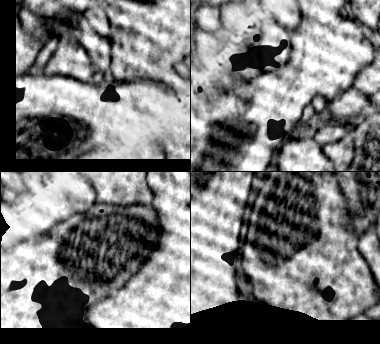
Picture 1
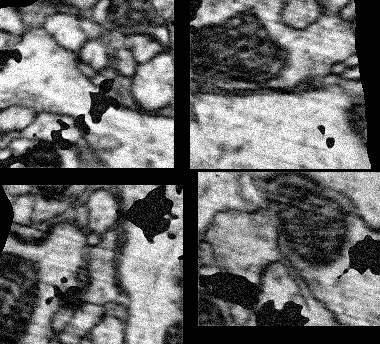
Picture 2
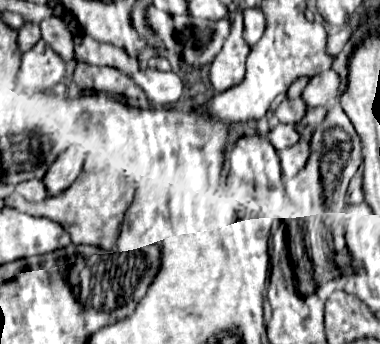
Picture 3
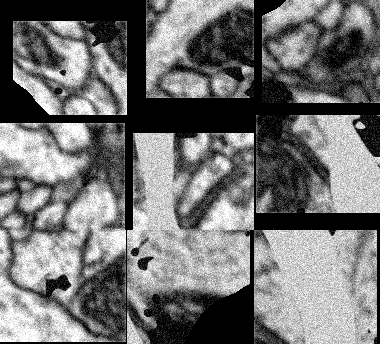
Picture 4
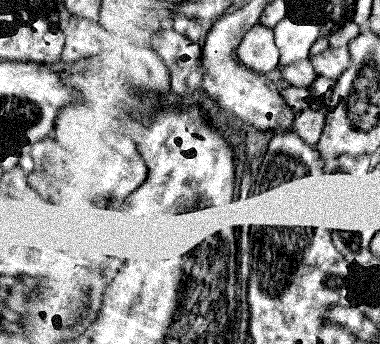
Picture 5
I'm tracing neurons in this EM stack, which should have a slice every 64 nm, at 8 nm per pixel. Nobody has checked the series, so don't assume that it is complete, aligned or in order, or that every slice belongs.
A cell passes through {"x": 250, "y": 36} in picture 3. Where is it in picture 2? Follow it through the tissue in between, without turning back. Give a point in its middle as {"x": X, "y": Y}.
{"x": 14, "y": 117}

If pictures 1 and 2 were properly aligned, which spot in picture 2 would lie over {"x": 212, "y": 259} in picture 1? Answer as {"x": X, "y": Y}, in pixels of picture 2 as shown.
{"x": 292, "y": 119}

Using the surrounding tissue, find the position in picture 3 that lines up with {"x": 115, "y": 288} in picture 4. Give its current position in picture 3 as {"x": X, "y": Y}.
{"x": 92, "y": 268}

